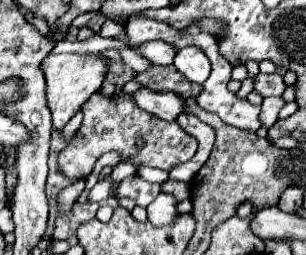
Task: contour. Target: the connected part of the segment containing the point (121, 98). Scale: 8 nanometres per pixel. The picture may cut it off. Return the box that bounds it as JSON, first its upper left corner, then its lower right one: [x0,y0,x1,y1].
[57,92,197,180]

